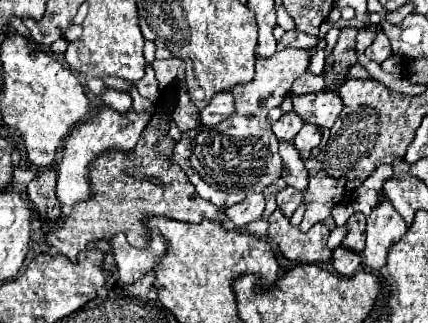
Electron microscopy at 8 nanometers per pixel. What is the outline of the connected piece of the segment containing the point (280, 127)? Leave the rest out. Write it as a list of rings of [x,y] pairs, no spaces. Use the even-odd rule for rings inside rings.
[[[289,111],[273,125],[273,133],[277,135],[279,141],[289,141],[297,135],[297,131],[303,127],[303,123],[305,121],[295,111]]]

